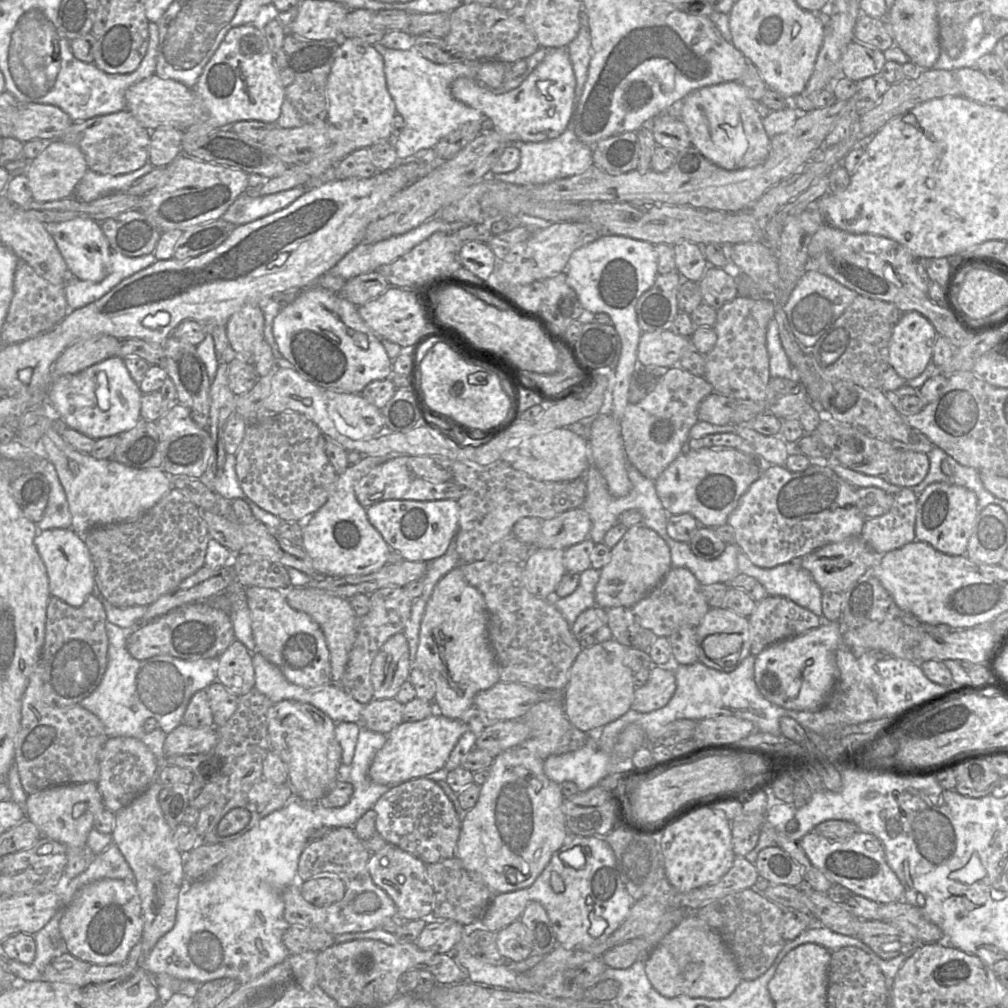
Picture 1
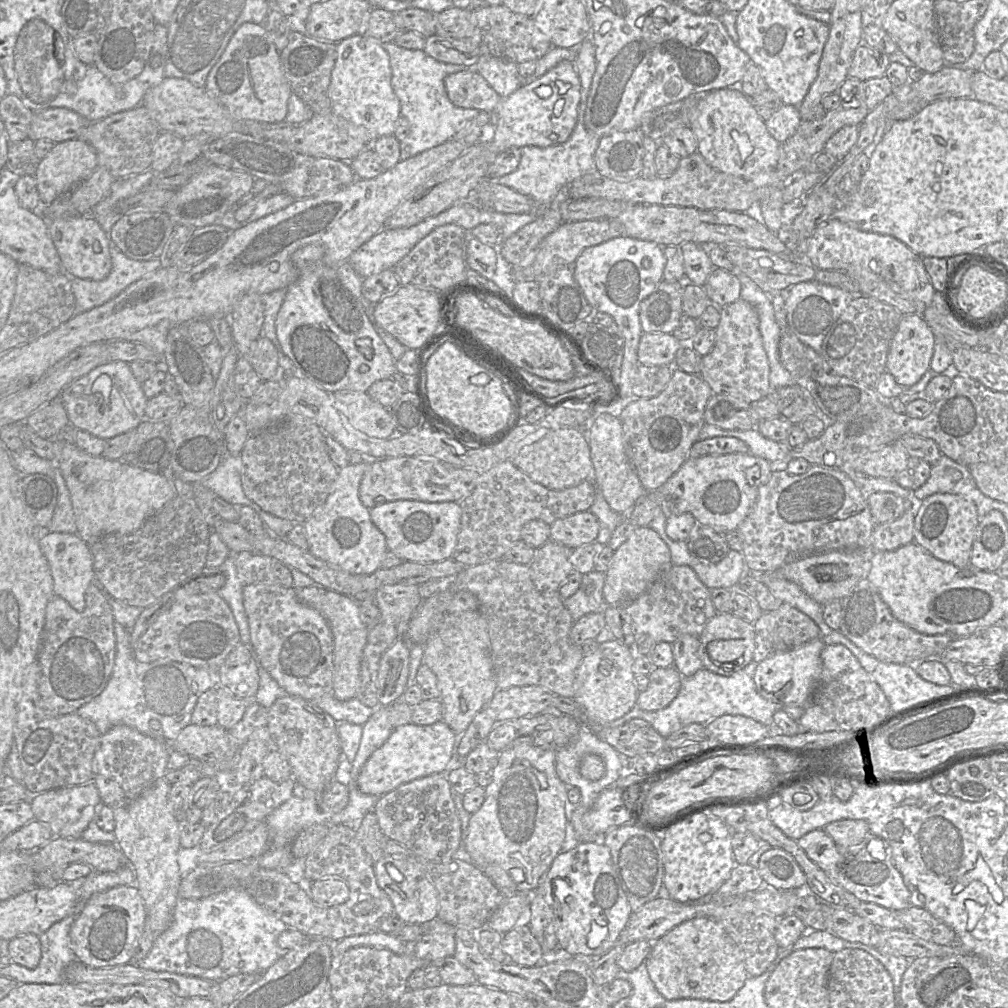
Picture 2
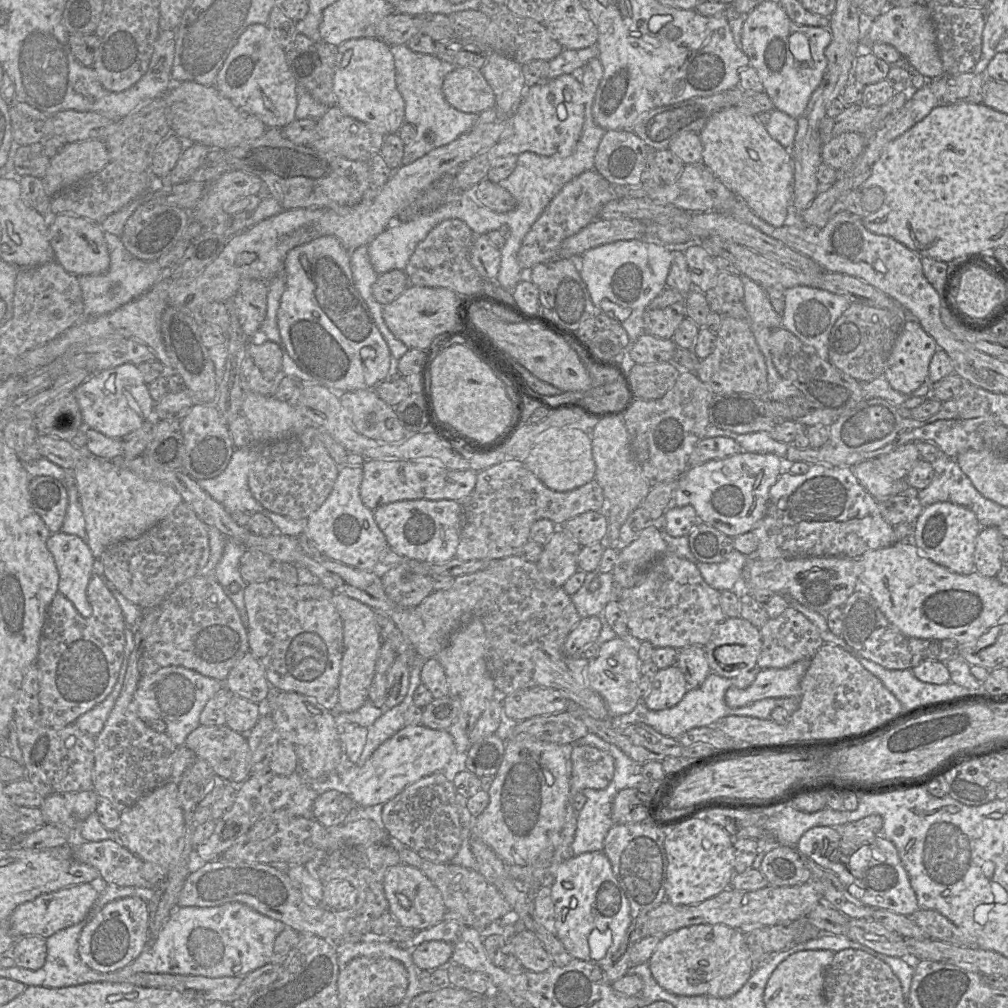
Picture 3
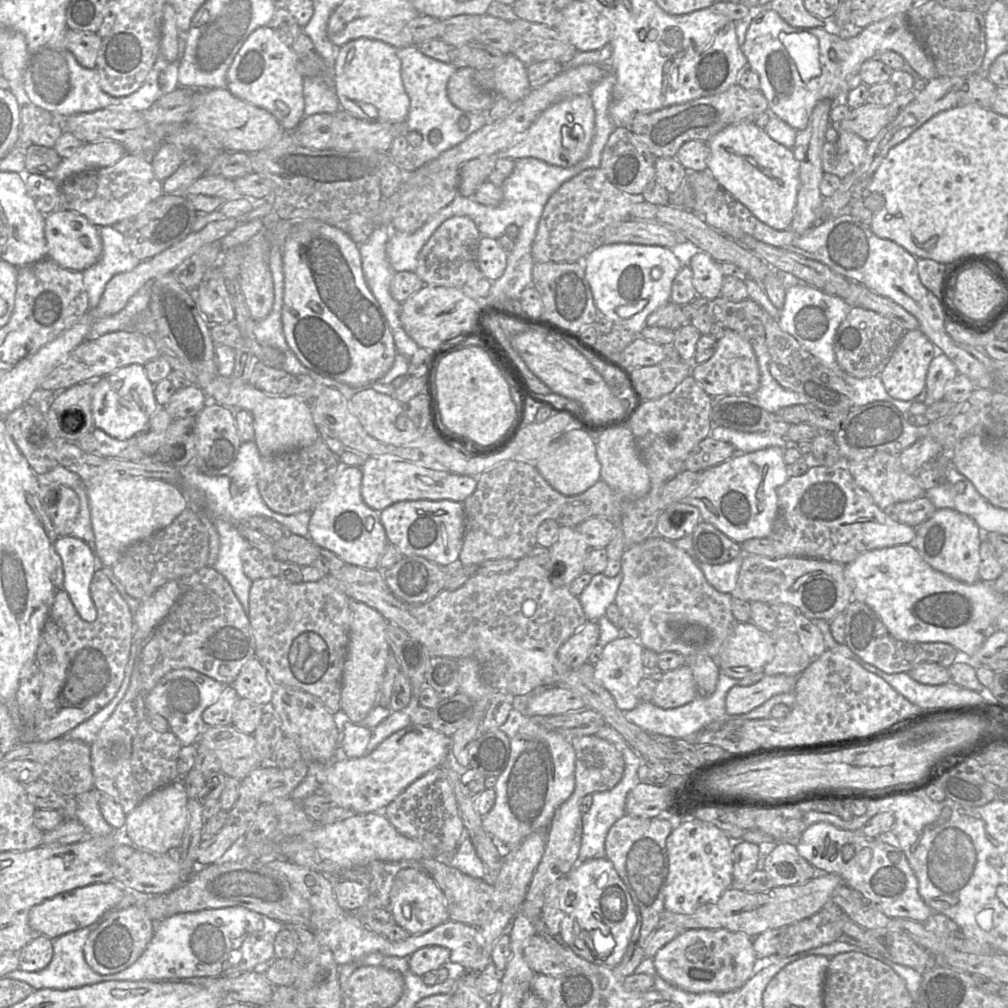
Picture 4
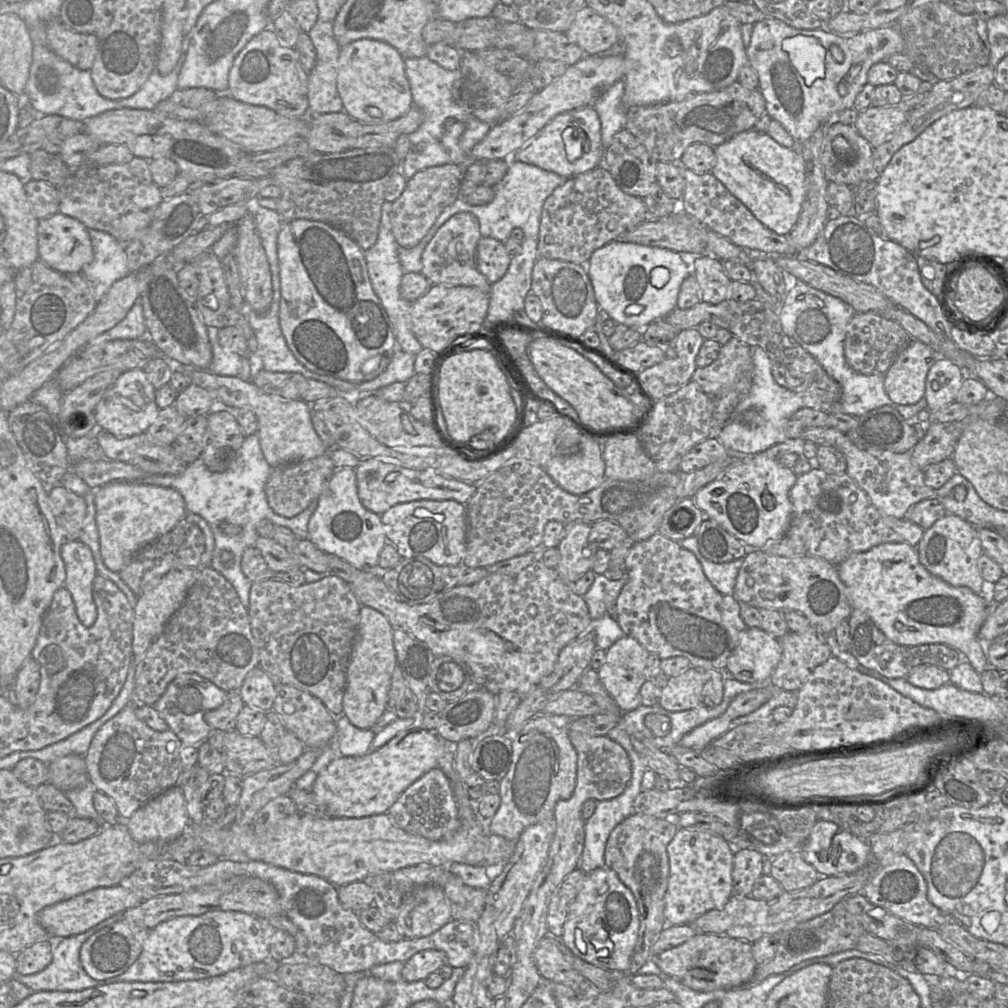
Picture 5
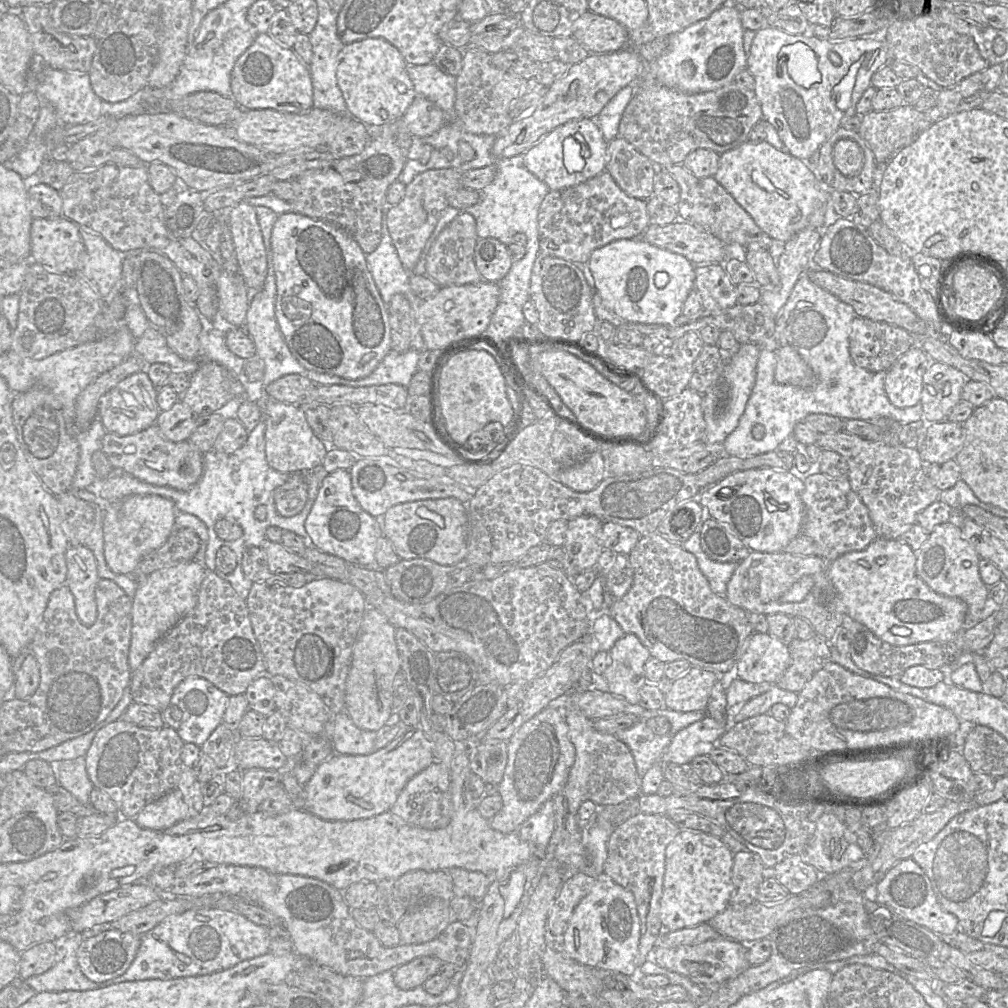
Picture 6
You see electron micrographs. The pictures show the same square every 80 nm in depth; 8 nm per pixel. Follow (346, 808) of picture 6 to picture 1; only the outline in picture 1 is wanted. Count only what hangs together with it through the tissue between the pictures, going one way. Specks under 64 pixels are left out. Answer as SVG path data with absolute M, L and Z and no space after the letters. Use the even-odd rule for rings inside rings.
M440 713L420 721L403 721L387 735L387 742L375 755L369 768L369 778L380 785L401 784L444 768L466 726L465 720L450 719Z

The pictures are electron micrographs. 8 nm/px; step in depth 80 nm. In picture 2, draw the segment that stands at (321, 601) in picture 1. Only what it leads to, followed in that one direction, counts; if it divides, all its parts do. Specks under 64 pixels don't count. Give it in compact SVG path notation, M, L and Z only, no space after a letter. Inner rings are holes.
M318 585L297 588L297 599L317 610L327 621L334 640L333 694L340 701L356 697L360 685L363 649L367 643L368 628L363 623L358 603L352 598Z

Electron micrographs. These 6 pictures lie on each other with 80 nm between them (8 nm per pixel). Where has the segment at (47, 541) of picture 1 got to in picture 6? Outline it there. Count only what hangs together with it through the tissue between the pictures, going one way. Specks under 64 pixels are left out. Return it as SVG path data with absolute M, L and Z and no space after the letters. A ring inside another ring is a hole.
M70 546L66 551L66 585L75 600L76 613L86 626L97 619L96 587L99 581L96 558L86 546Z

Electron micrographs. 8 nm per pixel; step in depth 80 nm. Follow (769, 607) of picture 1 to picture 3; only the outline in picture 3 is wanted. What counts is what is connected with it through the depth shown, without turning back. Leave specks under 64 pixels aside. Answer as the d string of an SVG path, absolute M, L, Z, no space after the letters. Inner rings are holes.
M787 608L777 618L770 618L761 628L762 649L757 661L760 669L786 668L801 660L811 660L824 643L818 628L801 612Z

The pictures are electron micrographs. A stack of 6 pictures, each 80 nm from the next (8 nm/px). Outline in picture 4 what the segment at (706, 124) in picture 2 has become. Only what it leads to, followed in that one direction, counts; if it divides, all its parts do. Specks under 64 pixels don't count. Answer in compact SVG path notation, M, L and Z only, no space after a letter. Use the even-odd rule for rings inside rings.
M754 122L729 125L706 143L710 150L707 170L719 184L764 224L775 230L790 228L800 186L799 162L794 156L793 149L774 141L764 129L756 126Z

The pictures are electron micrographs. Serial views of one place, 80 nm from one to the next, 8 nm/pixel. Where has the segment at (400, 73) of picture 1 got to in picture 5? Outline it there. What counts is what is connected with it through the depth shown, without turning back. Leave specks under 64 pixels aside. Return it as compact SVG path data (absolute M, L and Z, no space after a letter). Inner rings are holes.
M427 56L405 58L404 62L413 103L423 112L424 121L415 132L409 134L411 146L401 166L402 175L409 180L419 171L433 166L466 166L473 162L472 148L488 134L492 125L477 119L460 101L460 69L447 70Z

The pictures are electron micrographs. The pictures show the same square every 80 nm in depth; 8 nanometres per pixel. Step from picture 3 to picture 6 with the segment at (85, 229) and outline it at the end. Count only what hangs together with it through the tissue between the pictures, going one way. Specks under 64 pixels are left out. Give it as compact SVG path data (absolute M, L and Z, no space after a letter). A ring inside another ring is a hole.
M63 216L45 219L35 218L31 224L31 261L55 273L80 273L86 262L86 249L79 225Z

